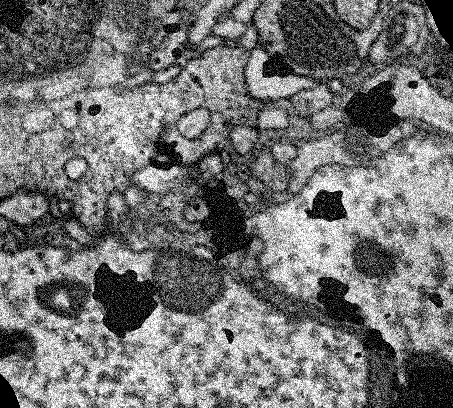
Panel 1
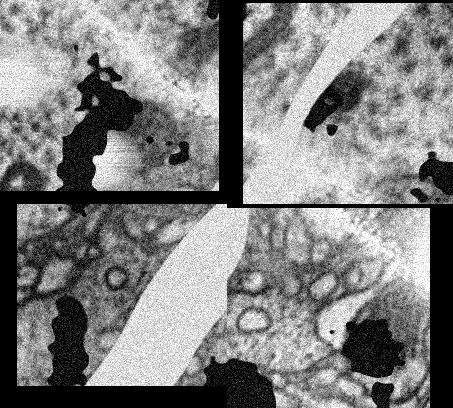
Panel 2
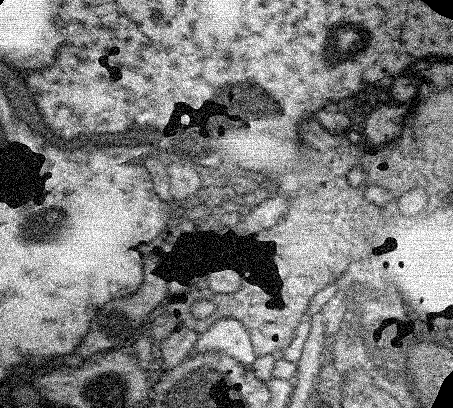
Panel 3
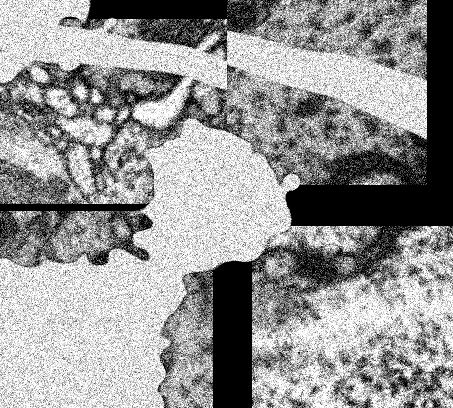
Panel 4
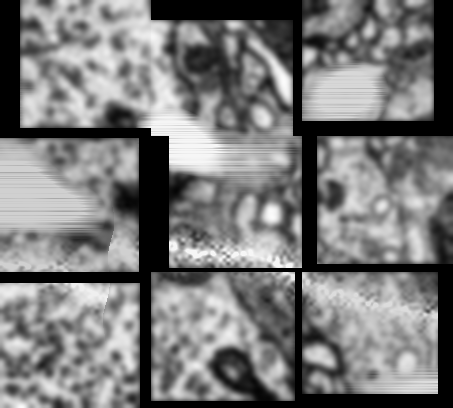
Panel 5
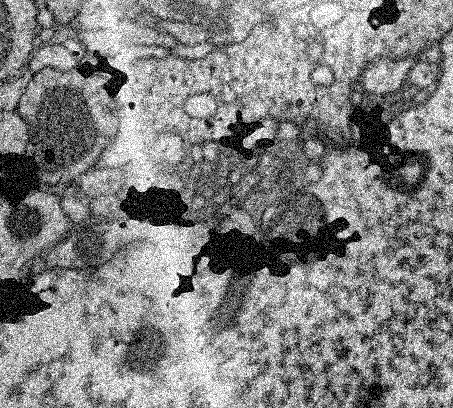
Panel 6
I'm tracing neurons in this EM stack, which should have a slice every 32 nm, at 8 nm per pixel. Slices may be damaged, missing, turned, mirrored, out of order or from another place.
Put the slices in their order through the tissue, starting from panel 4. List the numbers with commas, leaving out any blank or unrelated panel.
4, 5, 2, 1, 6, 3

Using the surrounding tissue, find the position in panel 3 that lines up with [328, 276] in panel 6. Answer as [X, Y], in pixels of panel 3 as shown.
[217, 63]

